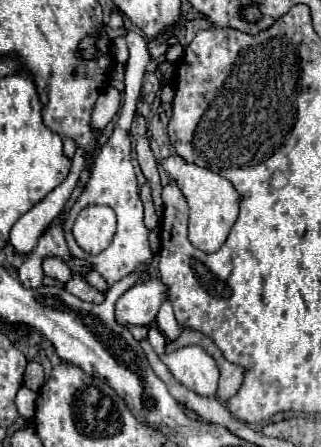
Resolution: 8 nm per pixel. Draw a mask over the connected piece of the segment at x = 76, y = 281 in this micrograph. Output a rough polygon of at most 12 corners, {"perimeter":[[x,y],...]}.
{"perimeter":[[74,274],[66,290],[80,300],[100,302],[104,294],[90,288],[84,276]]}

